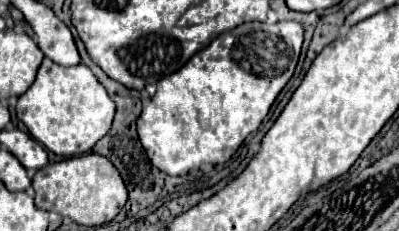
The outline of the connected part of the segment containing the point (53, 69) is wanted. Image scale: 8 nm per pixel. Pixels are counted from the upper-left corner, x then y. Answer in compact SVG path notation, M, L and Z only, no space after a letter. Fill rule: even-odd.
M44 58L34 84L18 98L16 106L16 114L26 124L30 134L58 156L88 152L102 136L108 134L114 112L114 102L88 66L76 64L64 68L54 64L50 58Z

